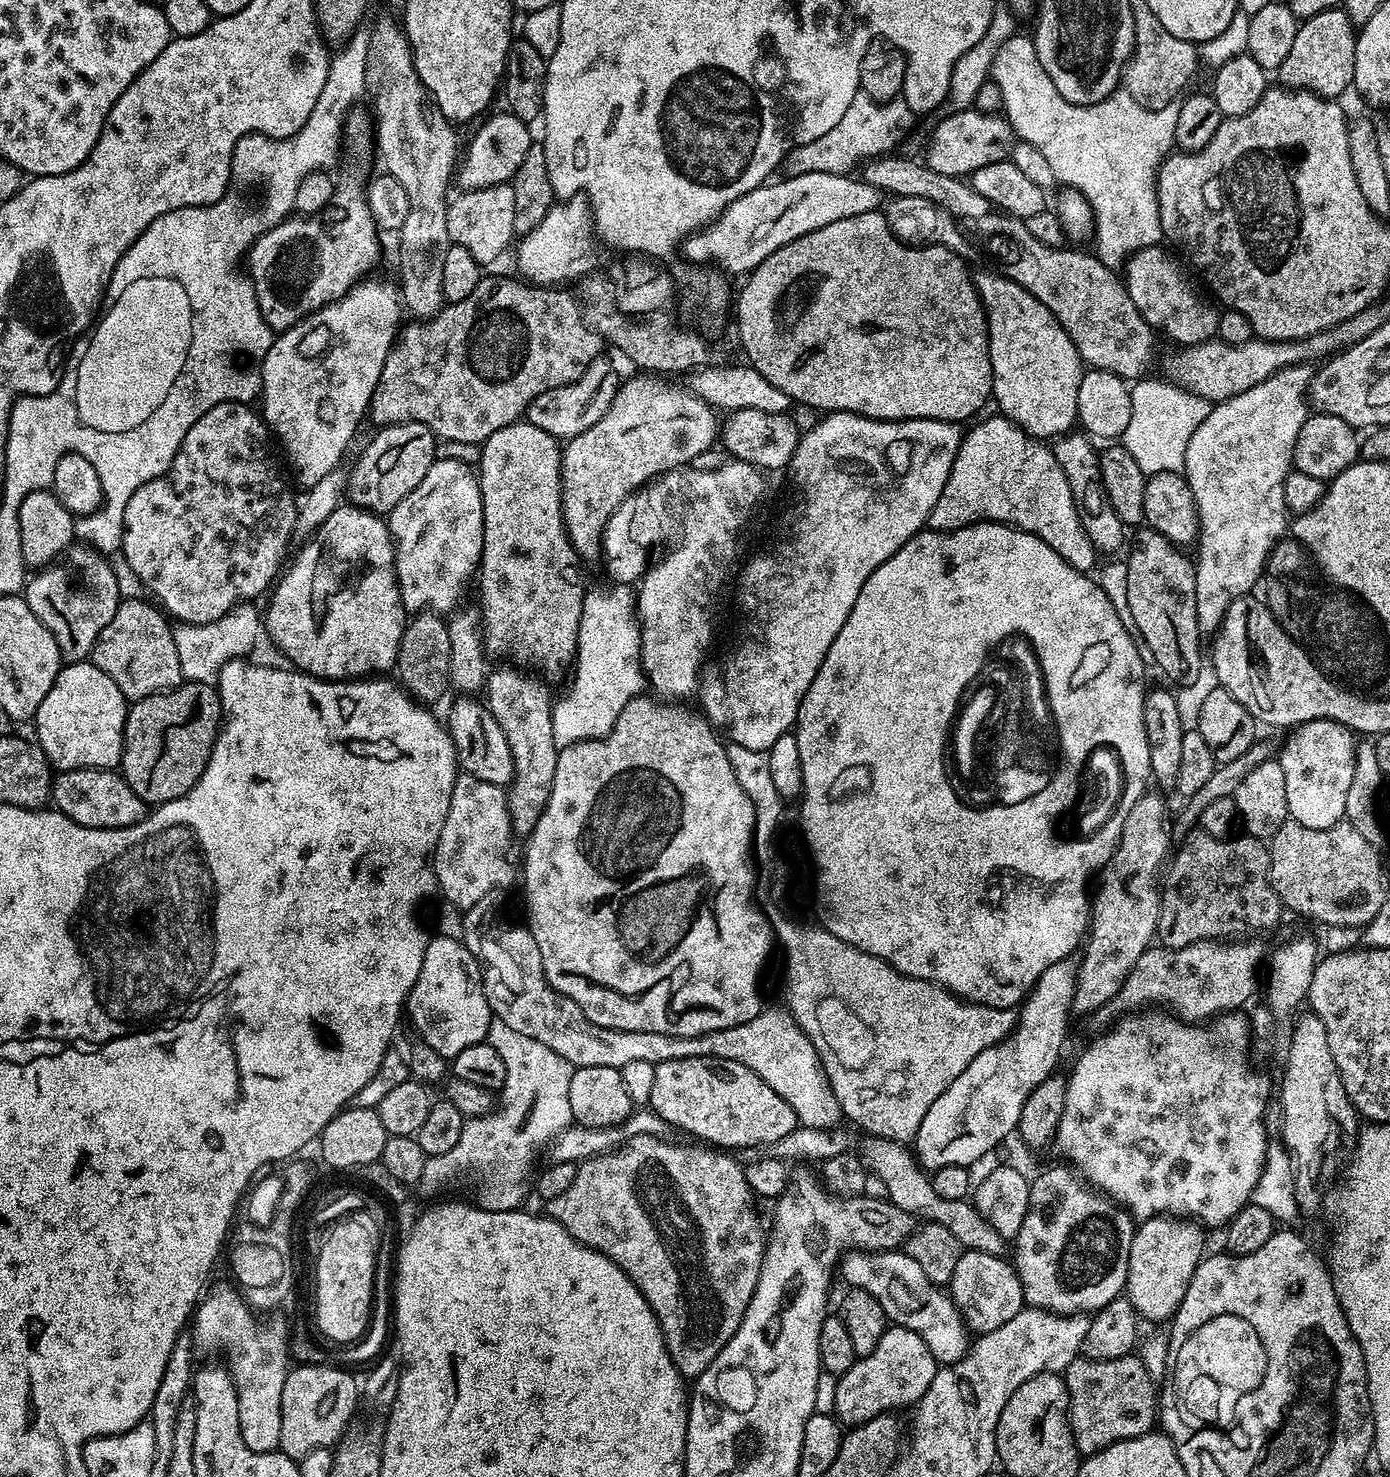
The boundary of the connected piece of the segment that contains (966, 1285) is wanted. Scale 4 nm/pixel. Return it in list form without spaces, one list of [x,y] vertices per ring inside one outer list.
[[[961,1251],[958,1266],[954,1266],[950,1295],[961,1318],[968,1325],[969,1333],[983,1334],[990,1330],[998,1330],[998,1326],[1010,1322],[1014,1314],[1018,1314],[1026,1307],[1022,1284],[1015,1267],[1006,1261],[1004,1256]]]

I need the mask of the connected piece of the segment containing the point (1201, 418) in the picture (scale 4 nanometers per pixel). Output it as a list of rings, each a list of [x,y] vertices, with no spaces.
[[[1141,378],[1131,385],[1130,392],[1130,422],[1127,423],[1122,435],[1122,446],[1138,462],[1138,466],[1148,476],[1162,474],[1163,472],[1183,473],[1184,459],[1186,458],[1186,446],[1190,446],[1190,438],[1194,430],[1206,422],[1206,414],[1210,414],[1212,404],[1206,398],[1194,394],[1185,388],[1179,388],[1177,384],[1167,382],[1165,379],[1152,380],[1153,378]]]

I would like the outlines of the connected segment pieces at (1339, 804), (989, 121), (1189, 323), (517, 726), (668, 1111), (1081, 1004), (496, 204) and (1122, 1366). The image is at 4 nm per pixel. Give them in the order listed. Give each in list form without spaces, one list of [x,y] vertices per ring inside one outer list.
[[[1311,720],[1287,734],[1289,734],[1288,741],[1285,742],[1281,752],[1279,749],[1278,759],[1282,766],[1282,774],[1286,774],[1286,802],[1289,817],[1302,826],[1310,826],[1314,830],[1322,830],[1341,823],[1346,810],[1346,794],[1354,778],[1357,741],[1353,733],[1333,720]]]
[[[970,107],[963,112],[945,115],[941,119],[928,140],[926,163],[930,170],[938,170],[938,174],[968,178],[974,170],[982,166],[997,164],[1011,157],[1014,133],[1003,115],[981,112]]]
[[[1160,246],[1143,248],[1129,256],[1122,272],[1124,287],[1153,329],[1164,328],[1165,334],[1180,346],[1204,344],[1216,336],[1217,309],[1208,308],[1207,302],[1192,289],[1191,282],[1180,273],[1179,266],[1162,249]]]
[[[520,666],[512,667],[516,668],[493,667],[489,671],[486,677],[486,707],[502,728],[507,745],[510,746],[513,776],[506,792],[509,818],[512,820],[513,833],[524,838],[534,830],[538,818],[544,812],[544,803],[550,798],[558,749],[554,742],[552,721],[554,696],[548,693],[539,675]]]
[[[713,1056],[682,1058],[656,1065],[650,1108],[668,1126],[681,1128],[697,1136],[700,1139],[697,1141],[720,1150],[764,1148],[798,1127],[792,1107],[774,1094],[754,1070],[742,1066],[742,1062],[716,1060]]]
[[[1145,791],[1134,806],[1126,809],[1120,843],[1099,873],[1100,889],[1094,892],[1090,904],[1090,931],[1082,948],[1084,957],[1079,957],[1076,970],[1076,989],[1072,999],[1075,1015],[1094,1014],[1100,1008],[1111,1005],[1118,990],[1122,990],[1134,962],[1142,958],[1156,936],[1160,913],[1156,868],[1163,862],[1165,865],[1169,857],[1168,834],[1172,832],[1172,824],[1170,816],[1168,820],[1167,802],[1159,796],[1159,791],[1152,791]]]
[[[511,183],[488,184],[485,188],[472,188],[448,205],[446,230],[451,243],[466,246],[470,254],[482,266],[492,264],[513,243],[517,235],[514,230],[514,190]]]
[[[1133,1354],[1131,1356],[1123,1356],[1122,1358],[1114,1358],[1113,1360],[1086,1360],[1077,1358],[1074,1362],[1070,1362],[1070,1366],[1064,1369],[1062,1373],[1064,1377],[1064,1385],[1068,1391],[1068,1424],[1072,1428],[1072,1437],[1076,1443],[1077,1450],[1080,1451],[1081,1457],[1087,1458],[1093,1456],[1095,1452],[1100,1452],[1103,1448],[1108,1448],[1112,1444],[1117,1444],[1123,1440],[1130,1438],[1138,1438],[1144,1436],[1148,1432],[1153,1431],[1155,1420],[1158,1420],[1158,1412],[1156,1416],[1156,1388],[1154,1379],[1151,1374],[1147,1372],[1146,1366],[1140,1360],[1139,1355]]]

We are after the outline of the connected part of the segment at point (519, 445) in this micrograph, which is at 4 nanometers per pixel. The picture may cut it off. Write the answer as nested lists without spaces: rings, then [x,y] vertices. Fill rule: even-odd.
[[[517,422],[502,426],[502,430],[494,430],[494,434],[490,434],[490,438],[486,438],[478,448],[478,479],[484,515],[484,541],[478,569],[478,607],[484,646],[491,655],[493,652],[496,656],[513,656],[516,659],[513,661],[540,674],[560,672],[573,663],[586,591],[584,580],[580,577],[582,561],[572,549],[562,514],[561,451],[561,441],[546,434],[544,428],[527,422]]]

